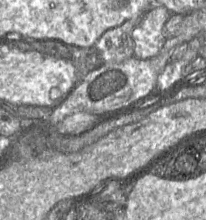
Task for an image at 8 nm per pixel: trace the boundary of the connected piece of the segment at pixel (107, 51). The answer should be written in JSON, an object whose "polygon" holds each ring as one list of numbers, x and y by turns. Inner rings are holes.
{"polygon":[[133,18,122,25,108,29,95,43,104,63,119,63,134,57,132,31,141,18]]}

